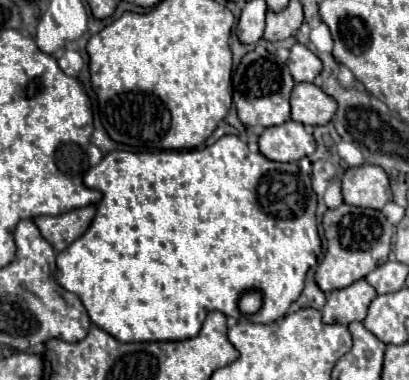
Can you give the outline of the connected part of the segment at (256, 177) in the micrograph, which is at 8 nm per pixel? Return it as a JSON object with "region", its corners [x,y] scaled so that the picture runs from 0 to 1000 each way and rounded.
{"region":[[[562,353],[543,358],[533,374],[523,374],[518,384],[504,384],[494,395],[391,395],[391,400],[279,395],[279,400],[264,400],[240,437],[215,447],[215,458],[205,463],[205,484],[215,495],[244,500],[254,516],[249,516],[249,532],[240,542],[240,558],[235,558],[220,600],[186,637],[176,637],[161,658],[152,658],[139,671],[132,732],[156,763],[181,768],[200,789],[205,811],[220,826],[220,842],[240,863],[259,868],[293,900],[391,900],[391,895],[474,889],[489,874],[504,826],[518,816],[533,816],[567,837],[592,837],[592,826],[582,816],[582,789],[597,768],[616,768],[616,763],[631,763],[641,774],[645,795],[626,826],[606,832],[606,842],[621,853],[675,847],[680,837],[689,837],[704,821],[709,800],[719,789],[729,789],[733,768],[743,763],[743,726],[753,716],[753,705],[778,689],[778,674],[787,663],[778,595],[773,595],[773,537],[778,532],[773,532],[773,505],[763,500],[758,463],[738,458],[733,442],[724,437],[724,426],[704,426],[704,432],[665,426],[650,411],[641,411],[636,400],[626,400],[626,405],[611,400],[606,379],[592,374],[582,358],[562,358]]]}

